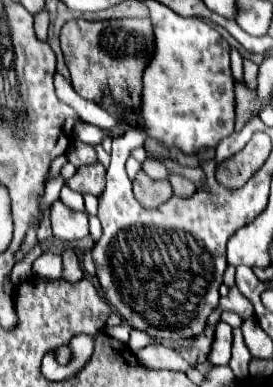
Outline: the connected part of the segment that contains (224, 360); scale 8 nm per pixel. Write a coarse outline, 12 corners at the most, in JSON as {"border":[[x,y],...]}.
{"border":[[219,322],[209,352],[209,362],[229,364],[231,326]]}

